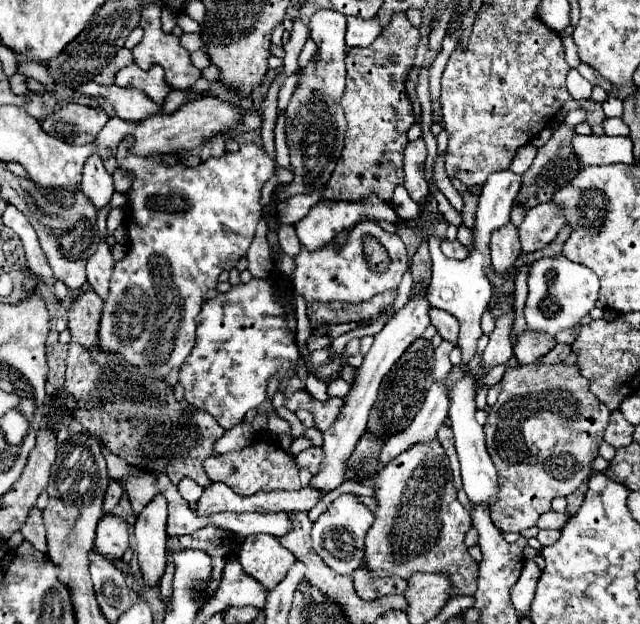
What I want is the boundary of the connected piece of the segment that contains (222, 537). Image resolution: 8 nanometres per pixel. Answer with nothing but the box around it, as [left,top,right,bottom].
[167,527,239,601]

